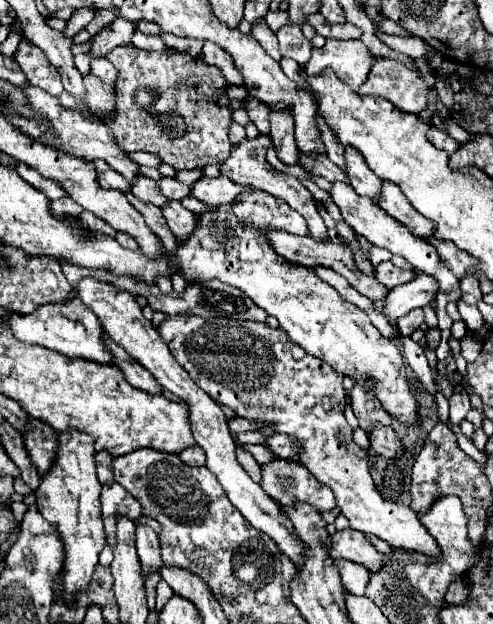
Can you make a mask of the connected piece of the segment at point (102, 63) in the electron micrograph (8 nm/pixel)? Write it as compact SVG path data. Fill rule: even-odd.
M106 57L97 58L91 63L91 73L109 87L113 87L117 81L118 71Z

